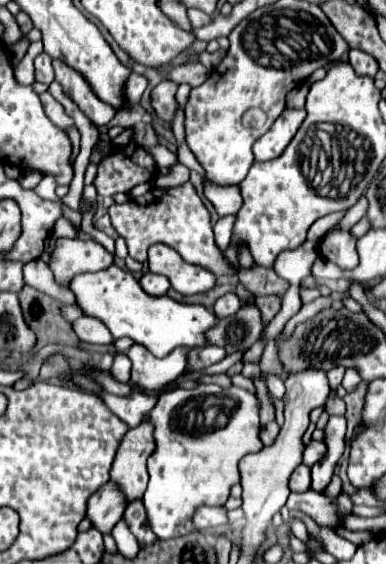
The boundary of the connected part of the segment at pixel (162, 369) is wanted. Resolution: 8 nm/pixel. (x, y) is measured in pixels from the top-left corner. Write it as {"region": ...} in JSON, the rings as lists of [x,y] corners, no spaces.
{"region":[[[134,344],[126,352],[126,356],[132,362],[132,382],[142,384],[148,390],[158,390],[174,382],[182,376],[188,364],[188,348],[182,346],[178,346],[176,350],[172,350],[172,354],[164,358],[156,358],[148,350],[144,350],[144,346]]]}

